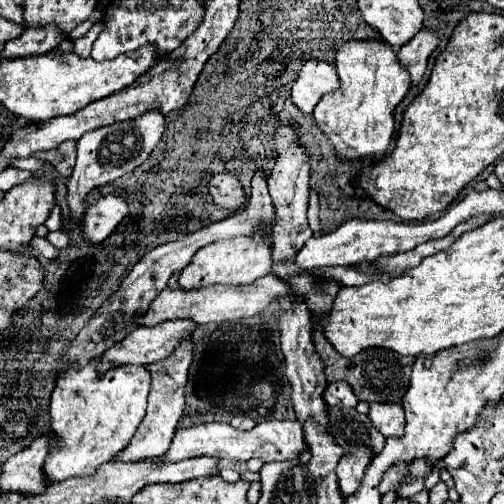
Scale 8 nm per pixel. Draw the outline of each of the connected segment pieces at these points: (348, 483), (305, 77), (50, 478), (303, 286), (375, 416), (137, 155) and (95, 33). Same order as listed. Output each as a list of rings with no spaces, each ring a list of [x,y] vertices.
[[[365,446],[343,454],[337,466],[337,484],[339,484],[341,496],[351,496],[355,494],[355,490],[359,490],[365,476],[365,468],[371,460],[373,460],[371,450],[367,450]]]
[[[311,58],[301,66],[299,76],[293,82],[291,102],[303,114],[311,114],[321,96],[327,92],[335,92],[337,88],[339,88],[339,78],[335,66],[331,68],[331,64]]]
[[[91,360],[85,368],[67,370],[63,378],[57,380],[57,386],[51,394],[51,430],[55,440],[49,446],[49,458],[43,462],[45,482],[61,482],[71,476],[91,476],[95,468],[103,462],[109,462],[127,442],[133,438],[139,422],[143,420],[147,408],[147,394],[151,388],[151,374],[145,366],[117,366],[107,374],[97,374],[97,360]]]
[[[179,272],[173,273],[169,278],[167,286],[155,296],[155,300],[151,302],[151,306],[147,308],[147,314],[143,314],[143,326],[155,326],[159,322],[165,320],[177,320],[177,318],[187,318],[187,320],[195,320],[197,324],[209,324],[209,322],[231,322],[231,320],[241,320],[247,316],[255,316],[257,312],[261,312],[263,308],[269,306],[271,300],[277,300],[279,296],[287,296],[293,294],[297,298],[303,300],[305,292],[315,288],[317,280],[315,276],[297,276],[291,278],[289,282],[283,282],[279,278],[275,278],[273,274],[267,274],[263,278],[257,278],[251,284],[245,286],[227,286],[227,284],[213,284],[213,286],[205,286],[199,290],[183,290],[179,286]]]
[[[371,404],[369,418],[373,426],[385,436],[385,438],[399,438],[403,436],[405,428],[405,414],[401,404]]]
[[[153,110],[153,112],[143,114],[131,122],[117,122],[117,124],[87,132],[83,138],[79,138],[79,142],[77,142],[77,164],[73,168],[73,174],[69,176],[67,196],[65,196],[65,200],[69,204],[71,222],[79,222],[79,218],[83,216],[83,210],[87,204],[85,198],[93,188],[105,186],[105,184],[121,178],[123,174],[135,170],[137,166],[141,166],[149,158],[151,150],[161,140],[163,126],[165,126],[163,116]]]
[[[103,22],[95,24],[95,26],[93,26],[87,34],[83,34],[81,38],[71,40],[71,42],[73,42],[73,50],[75,50],[75,54],[79,54],[81,58],[87,58],[87,56],[91,54],[91,46],[93,46],[95,38],[99,38],[99,32],[103,32]]]

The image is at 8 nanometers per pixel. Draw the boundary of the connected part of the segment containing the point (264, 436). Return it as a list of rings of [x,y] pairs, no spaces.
[[[263,420],[249,432],[235,430],[229,424],[213,422],[213,424],[177,430],[169,450],[161,458],[165,462],[179,462],[195,456],[215,456],[215,458],[229,458],[229,460],[261,458],[263,462],[275,462],[285,458],[297,458],[303,450],[307,450],[307,442],[303,436],[303,424],[299,424],[297,420]]]

